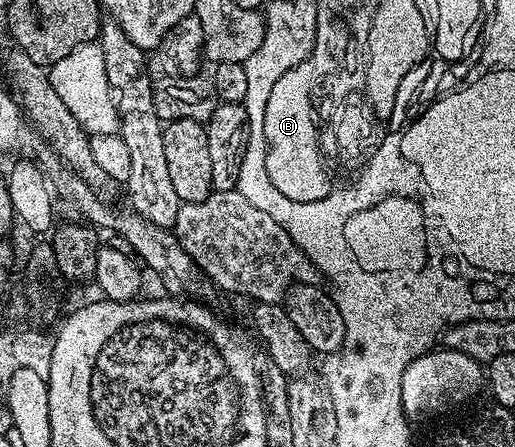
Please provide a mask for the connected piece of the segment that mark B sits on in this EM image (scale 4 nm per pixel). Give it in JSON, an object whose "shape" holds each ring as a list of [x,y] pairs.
{"shape":[[[310,59],[305,60],[300,68],[291,67],[284,72],[272,86],[264,112],[268,180],[278,192],[284,192],[289,202],[298,204],[315,202],[332,186],[332,182],[326,179],[325,172],[314,167],[327,161],[320,141],[320,130],[312,114],[314,71],[315,65]]]}

